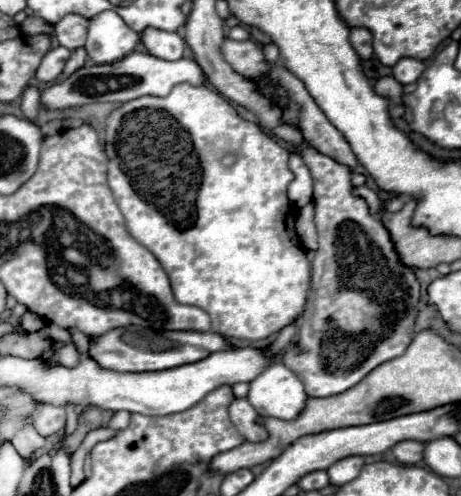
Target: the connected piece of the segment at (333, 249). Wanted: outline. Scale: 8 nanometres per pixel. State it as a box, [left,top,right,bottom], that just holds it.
[281,147,421,397]

